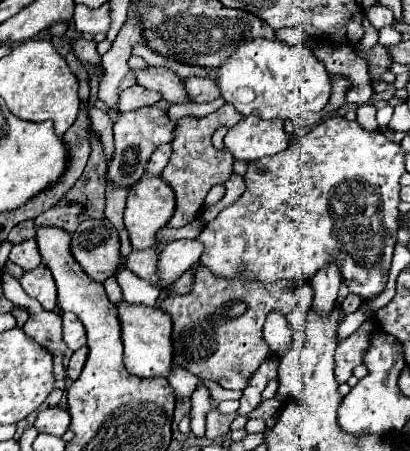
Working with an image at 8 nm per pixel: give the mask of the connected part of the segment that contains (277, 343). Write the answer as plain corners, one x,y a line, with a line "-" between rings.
270,313
264,325
264,341
270,357
282,357
292,343
292,329
280,313

